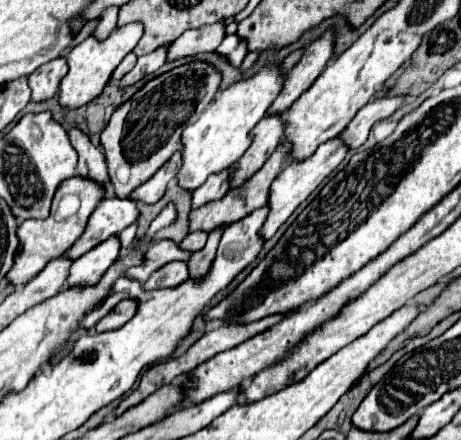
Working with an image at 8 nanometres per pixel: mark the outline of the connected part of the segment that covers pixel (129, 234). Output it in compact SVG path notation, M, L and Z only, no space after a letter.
M131 224L129 228L125 228L123 232L119 232L119 242L121 242L121 252L127 252L135 240L135 232L137 232L137 224Z

